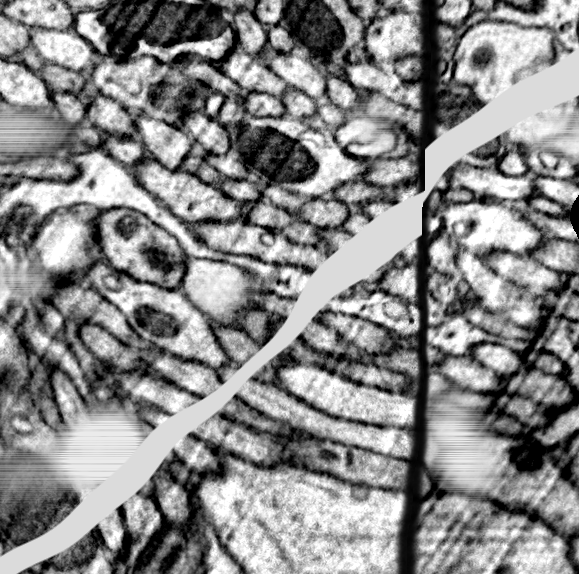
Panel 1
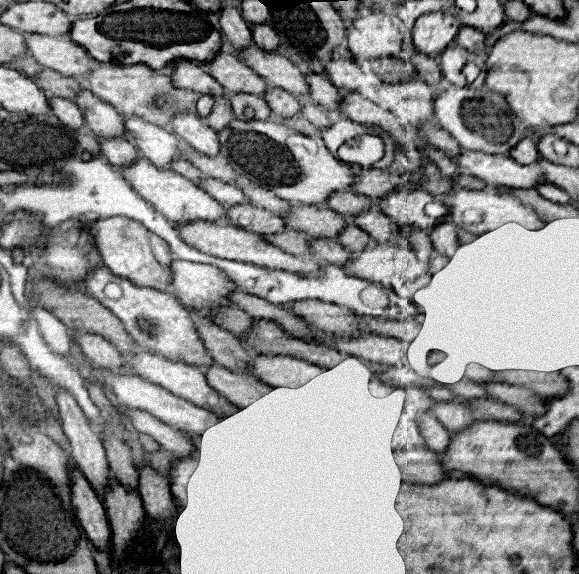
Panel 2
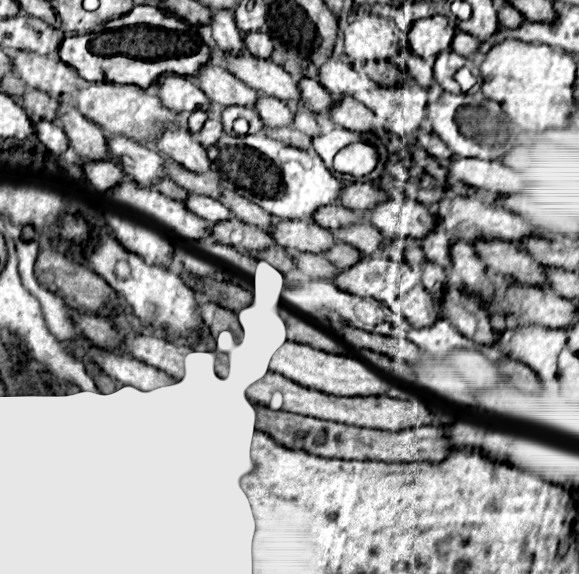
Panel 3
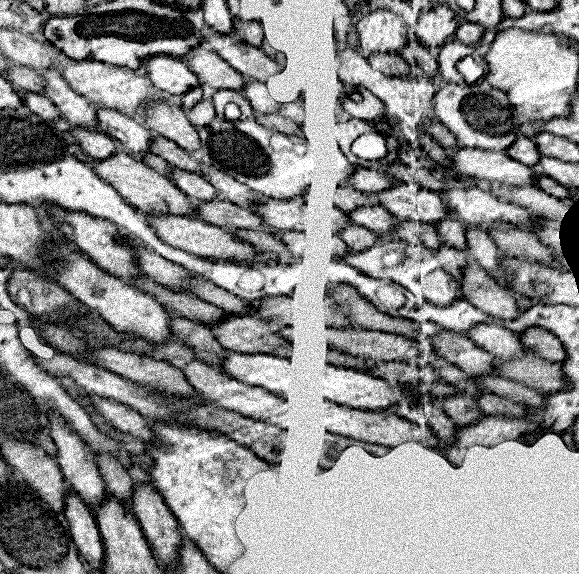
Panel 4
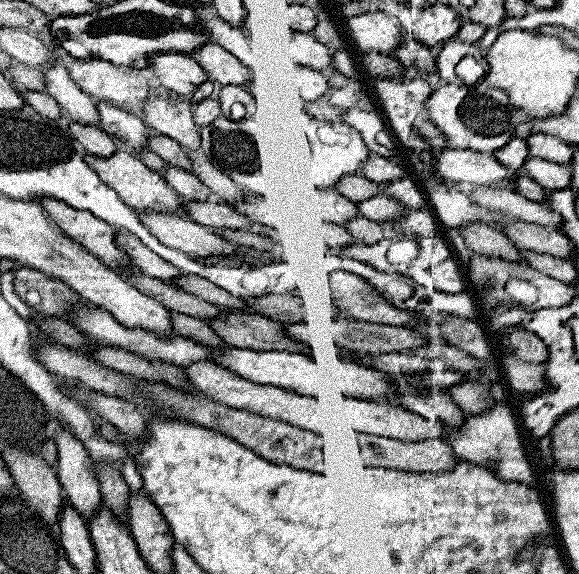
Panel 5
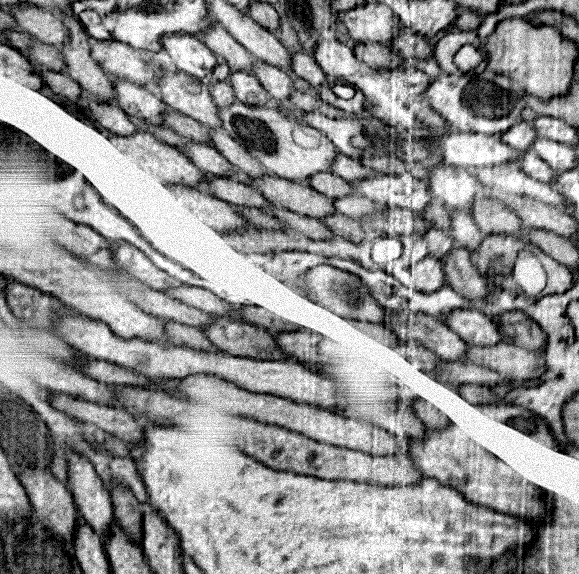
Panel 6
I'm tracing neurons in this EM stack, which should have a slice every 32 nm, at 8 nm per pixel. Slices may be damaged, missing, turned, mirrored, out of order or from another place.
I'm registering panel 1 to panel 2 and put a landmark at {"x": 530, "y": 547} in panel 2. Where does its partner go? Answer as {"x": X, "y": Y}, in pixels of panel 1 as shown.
{"x": 520, "y": 560}

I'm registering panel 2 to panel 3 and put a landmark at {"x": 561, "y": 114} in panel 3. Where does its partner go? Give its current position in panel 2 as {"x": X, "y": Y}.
{"x": 565, "y": 106}

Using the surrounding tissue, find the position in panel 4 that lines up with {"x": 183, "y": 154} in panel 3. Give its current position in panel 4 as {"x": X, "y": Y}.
{"x": 176, "y": 134}

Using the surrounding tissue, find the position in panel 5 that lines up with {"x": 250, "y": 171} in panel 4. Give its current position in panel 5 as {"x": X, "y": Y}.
{"x": 249, "y": 173}

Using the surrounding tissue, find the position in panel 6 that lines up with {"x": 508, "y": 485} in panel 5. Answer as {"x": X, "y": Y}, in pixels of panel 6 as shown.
{"x": 477, "y": 507}

